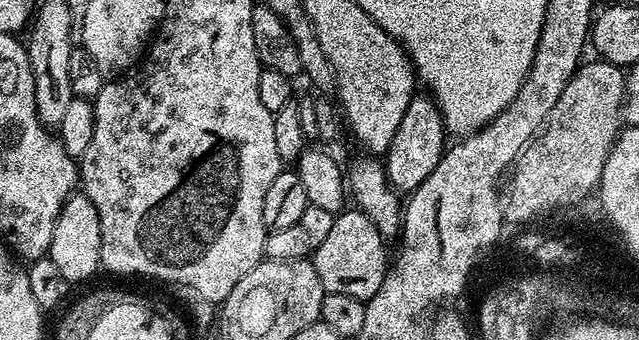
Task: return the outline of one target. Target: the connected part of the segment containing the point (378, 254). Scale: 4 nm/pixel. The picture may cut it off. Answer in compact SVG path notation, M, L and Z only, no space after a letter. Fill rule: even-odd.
M358 208L349 209L336 216L327 238L320 245L314 246L313 264L326 292L353 295L353 299L365 303L370 297L377 295L377 287L381 287L387 274L388 242L377 231L377 227L369 223L367 216L359 212Z

